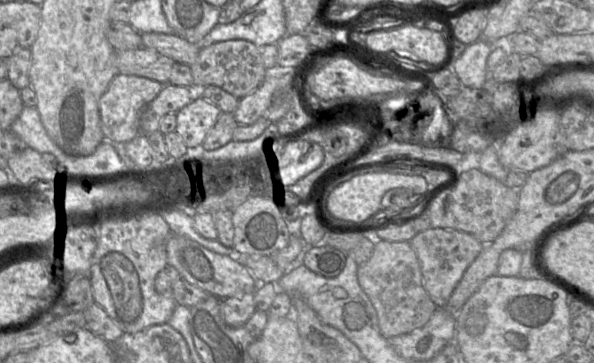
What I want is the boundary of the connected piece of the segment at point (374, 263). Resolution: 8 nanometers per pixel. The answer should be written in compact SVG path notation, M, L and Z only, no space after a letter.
M377 241L371 257L358 265L357 278L376 310L386 339L423 327L438 308L424 288L420 263L410 242Z

